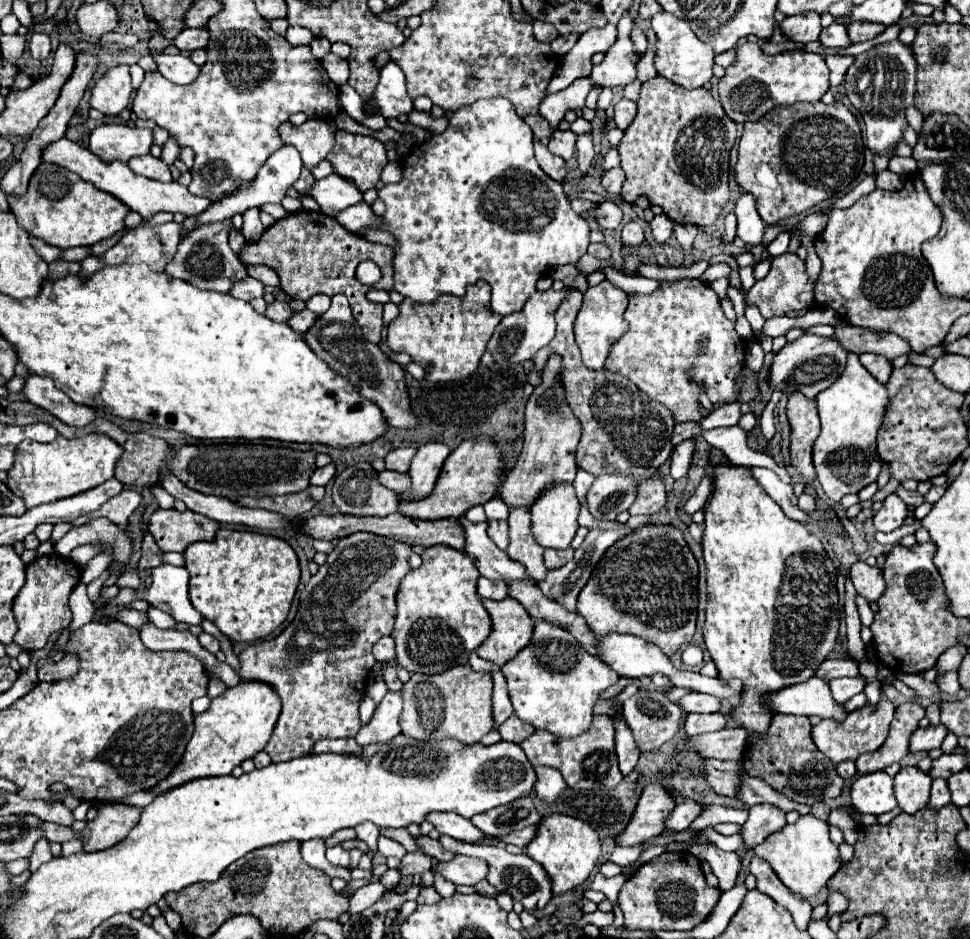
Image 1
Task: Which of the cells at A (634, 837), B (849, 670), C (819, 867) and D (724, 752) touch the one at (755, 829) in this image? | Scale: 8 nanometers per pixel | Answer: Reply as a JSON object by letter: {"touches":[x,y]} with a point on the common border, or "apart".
{"A":"apart","B":"apart","C":{"touches":[767,837]},"D":"apart"}

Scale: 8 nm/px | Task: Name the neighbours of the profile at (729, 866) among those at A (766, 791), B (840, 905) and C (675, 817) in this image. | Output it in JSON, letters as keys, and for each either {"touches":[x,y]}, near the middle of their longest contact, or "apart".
{"A":"apart","B":"apart","C":"apart"}

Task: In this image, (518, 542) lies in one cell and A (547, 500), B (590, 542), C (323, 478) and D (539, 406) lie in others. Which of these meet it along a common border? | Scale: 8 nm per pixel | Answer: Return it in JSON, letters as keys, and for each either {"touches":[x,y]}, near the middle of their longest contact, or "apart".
{"A":{"touches":[532,531]},"B":{"touches":[544,578]},"C":"apart","D":{"touches":[519,507]}}

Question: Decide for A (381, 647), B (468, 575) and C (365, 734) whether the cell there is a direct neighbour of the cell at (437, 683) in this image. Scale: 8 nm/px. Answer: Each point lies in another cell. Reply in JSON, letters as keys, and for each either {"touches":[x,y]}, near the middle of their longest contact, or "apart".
{"A":"apart","B":{"touches":[439,671]},"C":{"touches":[400,712]}}

